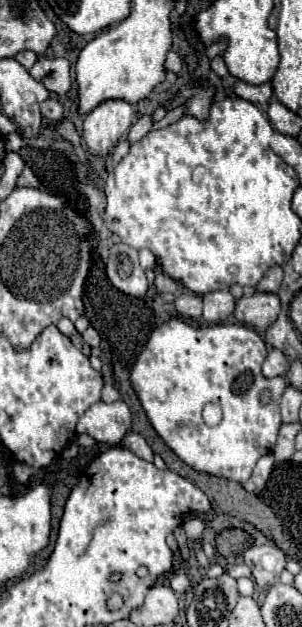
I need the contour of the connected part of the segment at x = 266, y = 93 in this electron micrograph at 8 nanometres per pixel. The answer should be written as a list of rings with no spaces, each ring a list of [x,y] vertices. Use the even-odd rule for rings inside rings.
[[[238,81],[236,83],[236,95],[250,101],[250,103],[266,103],[272,99],[274,91],[272,91],[272,85],[270,83],[264,83],[264,85],[250,85],[250,83],[244,83],[244,81]]]

